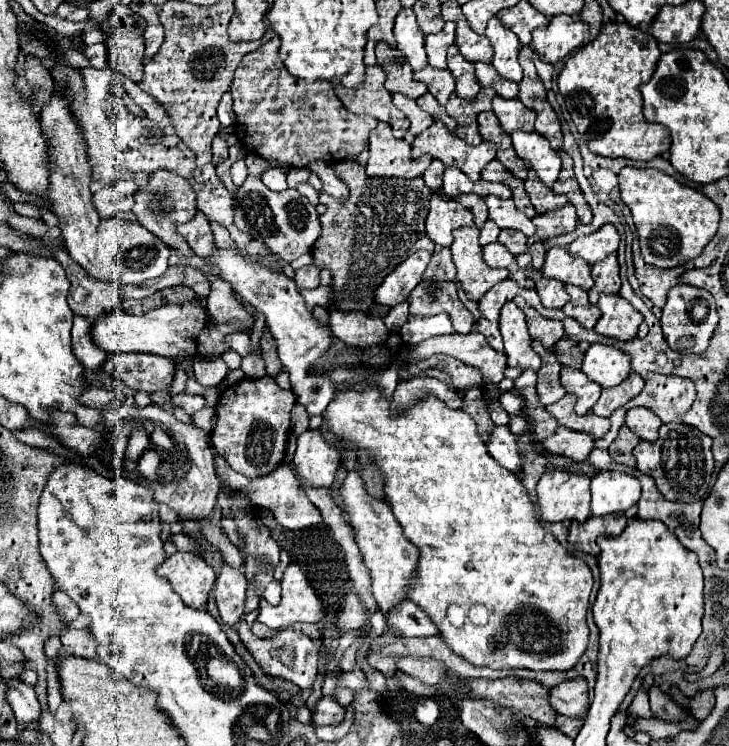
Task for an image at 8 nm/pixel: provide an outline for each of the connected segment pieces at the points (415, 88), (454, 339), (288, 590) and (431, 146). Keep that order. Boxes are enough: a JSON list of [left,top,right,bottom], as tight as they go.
[[375,41,427,99],[409,331,507,383],[259,563,327,629],[412,121,497,181]]

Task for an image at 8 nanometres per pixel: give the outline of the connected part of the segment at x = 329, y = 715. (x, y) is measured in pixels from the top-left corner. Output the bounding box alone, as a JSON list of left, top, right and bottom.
[313,697,345,725]

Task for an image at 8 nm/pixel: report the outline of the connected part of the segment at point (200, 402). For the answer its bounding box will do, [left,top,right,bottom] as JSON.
[171,393,205,415]

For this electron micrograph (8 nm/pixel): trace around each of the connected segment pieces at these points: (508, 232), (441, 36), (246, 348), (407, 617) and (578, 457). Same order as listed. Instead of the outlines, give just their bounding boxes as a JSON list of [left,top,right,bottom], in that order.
[[499,229,533,255],[425,23,455,69],[229,333,255,357],[385,601,439,637],[543,427,595,461]]

